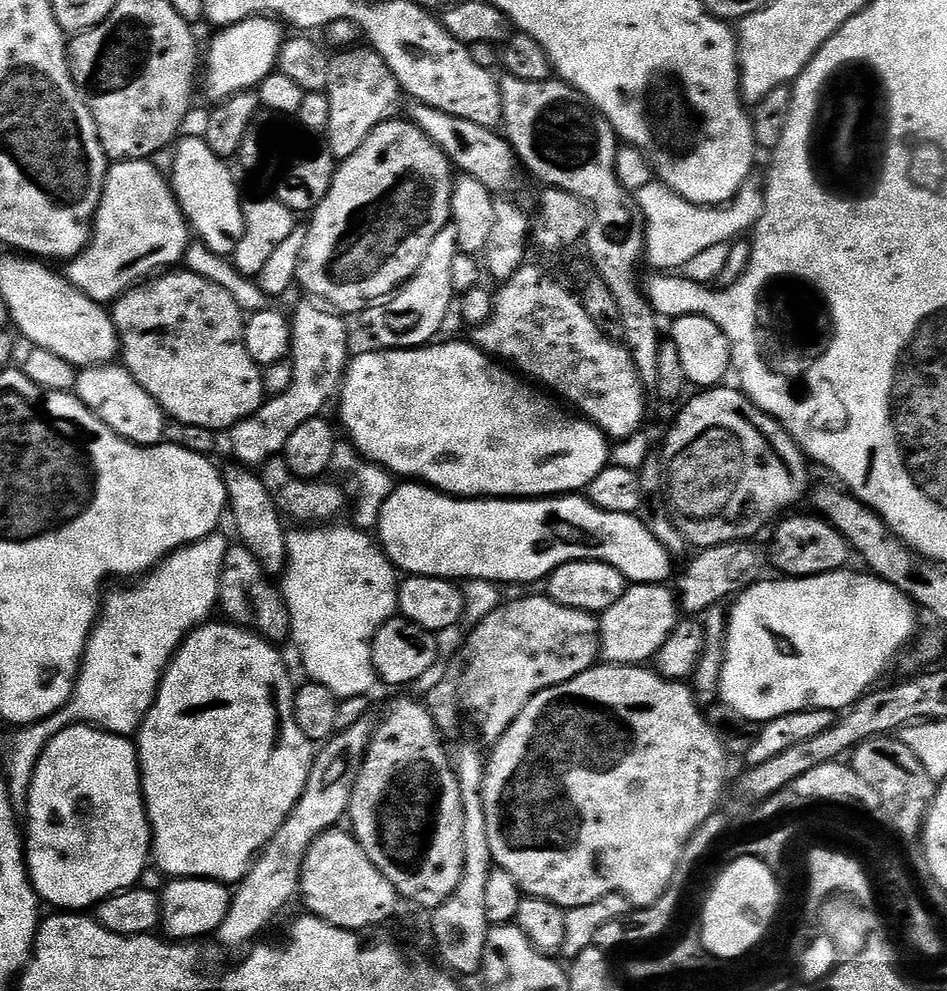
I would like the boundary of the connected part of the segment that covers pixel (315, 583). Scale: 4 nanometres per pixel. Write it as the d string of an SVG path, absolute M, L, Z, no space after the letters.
M296 526L288 532L288 559L286 567L282 573L282 595L284 605L288 607L290 614L290 633L291 643L296 643L296 652L300 655L300 664L304 667L304 672L309 681L314 684L326 686L330 694L334 694L337 700L342 701L346 698L355 696L368 696L372 687L377 687L376 671L372 661L372 639L382 625L387 620L393 619L397 615L398 605L400 602L400 585L398 583L398 569L395 564L388 561L388 556L384 553L383 548L375 539L372 540L367 531L361 530L355 526L349 528L332 528L336 526Z

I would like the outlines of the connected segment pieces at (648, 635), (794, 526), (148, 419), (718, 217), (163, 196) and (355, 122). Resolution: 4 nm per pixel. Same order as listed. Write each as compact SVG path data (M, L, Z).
M632 584L625 587L622 598L599 617L600 654L607 663L644 666L655 661L658 650L672 637L682 613L678 596L664 584Z
M796 514L785 515L775 525L775 528L777 527L776 533L772 536L770 564L771 567L773 564L780 571L777 573L788 578L797 576L819 578L827 572L838 572L849 567L848 559L853 559L854 553L846 542L846 538L842 538L842 534L838 534L838 530L834 530L832 524L815 514L809 514L809 516L792 515Z
M119 363L97 364L79 369L76 373L74 395L99 420L106 422L110 430L114 430L131 444L159 444L164 440L166 417L163 410L158 402L154 402L154 398L150 398L150 394L146 394L146 390L142 390L142 386L138 386L128 369Z
M749 178L742 186L742 190L738 190L738 194L728 205L714 208L707 208L694 202L686 202L686 198L674 194L666 185L659 182L642 186L642 190L635 192L634 197L639 213L644 218L644 237L646 238L644 254L647 263L649 265L652 263L656 267L653 269L664 274L671 273L673 270L684 269L686 262L690 262L690 258L702 254L702 250L706 250L710 246L732 244L739 241L743 237L740 236L743 232L751 233L755 229L756 223L764 213L764 186L759 179L756 181L756 178Z
M122 160L109 167L108 174L104 177L104 193L92 226L92 238L84 251L72 257L67 265L66 279L79 292L85 292L99 304L111 305L137 284L165 270L175 269L188 253L190 229L184 211L180 209L165 173L163 176L154 165L152 160Z
M371 46L363 47L335 53L330 62L330 82L326 89L330 98L330 126L326 133L326 148L335 154L337 161L350 158L350 154L366 142L374 126L401 115L402 89L398 78L394 78L390 66L386 66L384 59Z

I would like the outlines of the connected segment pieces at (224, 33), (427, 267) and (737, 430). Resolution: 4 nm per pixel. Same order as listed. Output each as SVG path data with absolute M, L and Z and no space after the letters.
M252 16L217 31L208 48L208 96L212 102L228 100L239 92L259 89L270 73L277 71L280 47L286 39L285 25L271 16Z
M449 222L430 242L430 250L426 250L426 258L422 258L422 266L418 266L416 273L408 279L407 284L399 292L387 297L383 302L367 309L362 319L368 323L368 332L377 340L377 345L385 349L393 348L423 348L435 341L448 316L448 311L454 308L454 293L452 291L452 272L454 258L460 252L458 246L458 230Z
M717 386L707 390L697 391L695 393L697 396L677 414L676 421L673 422L672 429L669 430L668 437L664 440L664 452L662 451L664 503L668 506L668 513L674 522L674 526L678 526L678 530L683 534L684 539L688 541L689 545L695 546L700 550L713 548L719 544L734 544L737 542L751 541L753 538L756 538L756 535L758 535L768 523L771 525L781 514L795 509L792 507L794 507L803 496L805 499L810 492L810 483L808 484L808 467L810 467L810 461L808 457L804 455L804 451L797 446L794 437L791 436L773 416L766 415L761 408L756 407L756 403L754 403L750 397L745 396L739 387L728 387L729 386Z

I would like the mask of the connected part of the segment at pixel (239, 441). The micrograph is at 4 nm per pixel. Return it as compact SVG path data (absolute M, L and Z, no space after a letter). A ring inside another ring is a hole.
M308 303L312 304L298 305L296 313L290 316L290 359L294 370L294 382L290 382L290 390L286 390L286 394L265 399L253 416L248 416L230 429L233 454L240 459L237 461L241 465L253 470L267 464L270 458L281 455L290 434L294 434L302 422L312 420L325 411L323 408L327 406L328 399L337 395L350 363L345 317L319 303Z

